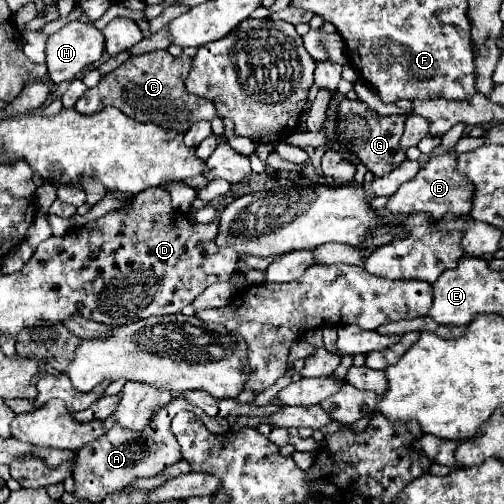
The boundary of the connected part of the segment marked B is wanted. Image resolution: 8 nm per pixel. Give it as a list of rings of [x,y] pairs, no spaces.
[[[448,152],[448,154],[432,156],[424,164],[424,168],[416,174],[414,180],[410,180],[408,184],[402,184],[388,198],[386,210],[392,214],[422,212],[422,214],[428,214],[432,220],[440,220],[448,212],[452,216],[466,216],[472,206],[470,198],[472,198],[472,184],[468,184],[468,180],[464,180],[464,176],[456,172],[456,152]]]

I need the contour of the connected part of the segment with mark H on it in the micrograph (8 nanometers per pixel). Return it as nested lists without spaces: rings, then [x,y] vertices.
[[[74,20],[74,22],[66,24],[62,30],[48,36],[48,42],[46,42],[48,76],[50,76],[50,80],[54,84],[60,84],[64,80],[74,80],[86,66],[98,62],[102,52],[104,52],[104,36],[102,36],[102,32],[92,22]]]

